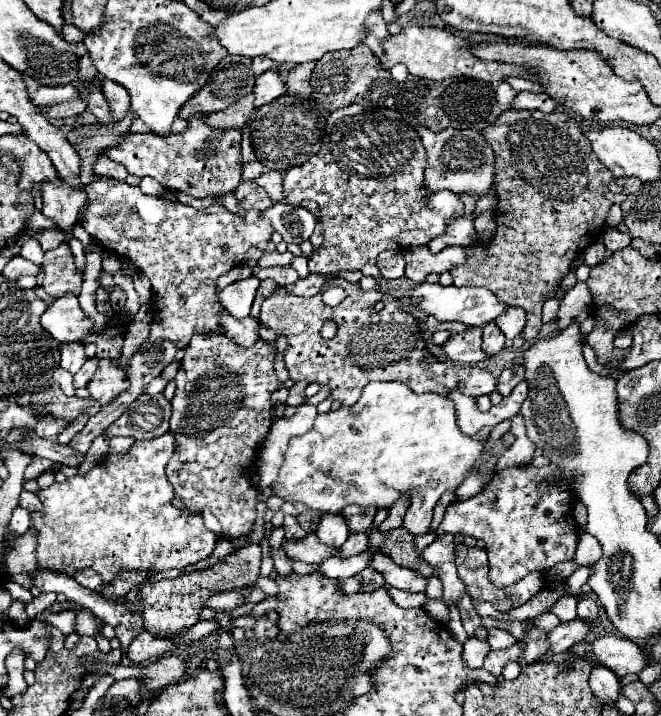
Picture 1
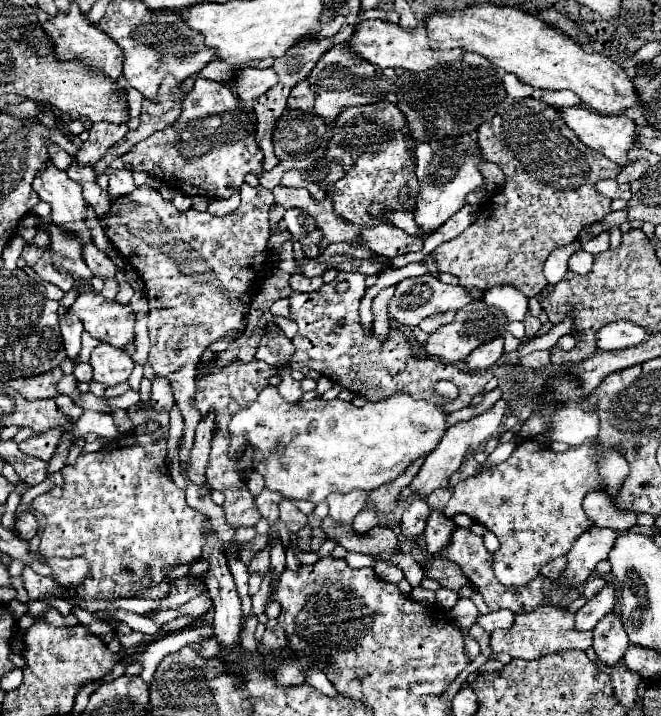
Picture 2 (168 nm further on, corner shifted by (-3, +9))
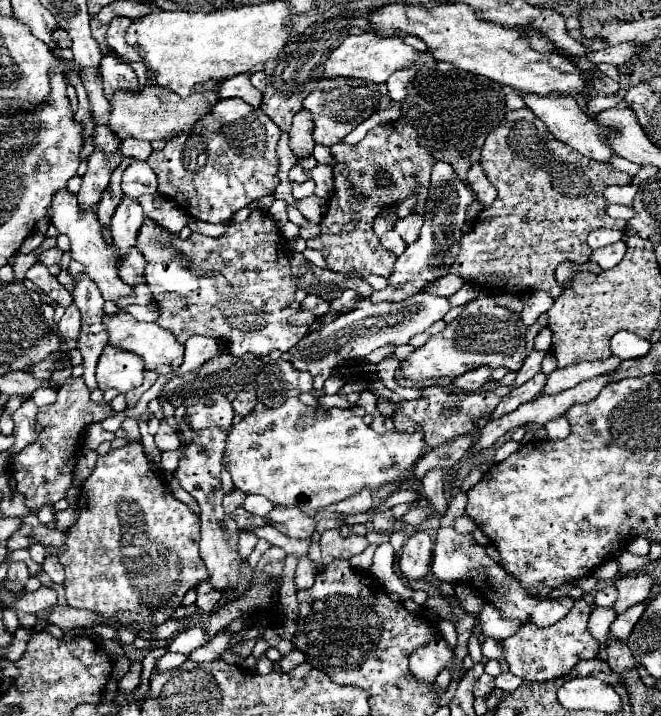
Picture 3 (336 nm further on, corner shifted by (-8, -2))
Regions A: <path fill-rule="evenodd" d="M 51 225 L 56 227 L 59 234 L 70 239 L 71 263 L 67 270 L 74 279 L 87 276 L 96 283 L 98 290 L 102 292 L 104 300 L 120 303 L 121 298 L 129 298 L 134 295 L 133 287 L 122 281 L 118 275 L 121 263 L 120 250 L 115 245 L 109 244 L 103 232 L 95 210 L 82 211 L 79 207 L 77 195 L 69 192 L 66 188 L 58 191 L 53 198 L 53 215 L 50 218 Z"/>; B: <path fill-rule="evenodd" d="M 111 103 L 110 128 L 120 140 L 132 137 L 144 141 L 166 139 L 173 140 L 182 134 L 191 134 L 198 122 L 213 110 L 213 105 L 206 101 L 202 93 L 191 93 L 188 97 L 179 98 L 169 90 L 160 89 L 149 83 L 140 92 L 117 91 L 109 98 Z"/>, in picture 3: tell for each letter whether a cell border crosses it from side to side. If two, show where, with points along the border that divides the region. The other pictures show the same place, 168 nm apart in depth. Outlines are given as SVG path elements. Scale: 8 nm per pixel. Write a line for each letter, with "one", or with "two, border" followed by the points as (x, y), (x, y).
A: one
B: one

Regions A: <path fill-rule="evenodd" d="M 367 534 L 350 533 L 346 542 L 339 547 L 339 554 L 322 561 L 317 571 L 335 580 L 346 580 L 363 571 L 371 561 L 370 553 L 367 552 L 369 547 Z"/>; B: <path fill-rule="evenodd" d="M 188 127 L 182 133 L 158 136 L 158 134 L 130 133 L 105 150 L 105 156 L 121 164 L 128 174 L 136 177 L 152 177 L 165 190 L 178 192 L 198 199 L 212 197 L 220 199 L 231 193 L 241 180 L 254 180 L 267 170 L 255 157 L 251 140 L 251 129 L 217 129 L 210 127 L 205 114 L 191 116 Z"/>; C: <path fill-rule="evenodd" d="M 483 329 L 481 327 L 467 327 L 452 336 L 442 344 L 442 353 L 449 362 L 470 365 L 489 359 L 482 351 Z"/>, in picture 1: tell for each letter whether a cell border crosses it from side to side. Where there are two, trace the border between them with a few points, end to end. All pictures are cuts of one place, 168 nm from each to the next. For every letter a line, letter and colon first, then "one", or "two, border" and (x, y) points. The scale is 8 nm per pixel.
A: two, border (366, 552), (359, 552), (351, 556), (338, 556)
B: two, border (243, 129), (240, 139), (242, 179)
C: one

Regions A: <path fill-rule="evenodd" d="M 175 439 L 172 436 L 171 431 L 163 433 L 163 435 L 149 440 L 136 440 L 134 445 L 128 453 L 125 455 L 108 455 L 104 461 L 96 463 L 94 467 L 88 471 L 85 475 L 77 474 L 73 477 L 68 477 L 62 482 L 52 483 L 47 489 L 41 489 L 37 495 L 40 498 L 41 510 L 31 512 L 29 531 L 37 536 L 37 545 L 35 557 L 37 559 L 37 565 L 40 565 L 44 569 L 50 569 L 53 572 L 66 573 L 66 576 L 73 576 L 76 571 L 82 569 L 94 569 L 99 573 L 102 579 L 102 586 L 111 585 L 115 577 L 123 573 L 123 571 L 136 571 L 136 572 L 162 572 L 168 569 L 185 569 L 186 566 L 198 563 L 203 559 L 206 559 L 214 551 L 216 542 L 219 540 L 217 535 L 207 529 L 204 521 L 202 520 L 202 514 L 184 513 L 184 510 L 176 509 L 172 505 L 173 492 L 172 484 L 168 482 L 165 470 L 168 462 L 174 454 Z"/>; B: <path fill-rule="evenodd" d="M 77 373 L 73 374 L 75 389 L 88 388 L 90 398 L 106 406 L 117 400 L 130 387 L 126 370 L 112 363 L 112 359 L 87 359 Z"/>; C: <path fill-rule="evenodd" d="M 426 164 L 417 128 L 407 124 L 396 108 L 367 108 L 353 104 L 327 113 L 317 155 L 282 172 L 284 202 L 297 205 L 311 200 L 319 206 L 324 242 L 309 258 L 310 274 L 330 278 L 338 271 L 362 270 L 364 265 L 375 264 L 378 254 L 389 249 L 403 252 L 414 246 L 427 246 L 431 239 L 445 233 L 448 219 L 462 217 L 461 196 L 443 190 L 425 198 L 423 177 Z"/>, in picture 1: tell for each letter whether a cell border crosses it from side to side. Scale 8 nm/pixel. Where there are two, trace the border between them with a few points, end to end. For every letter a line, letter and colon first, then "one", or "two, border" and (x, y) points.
A: one
B: two, border (100, 359), (86, 384), (87, 386)
C: one

